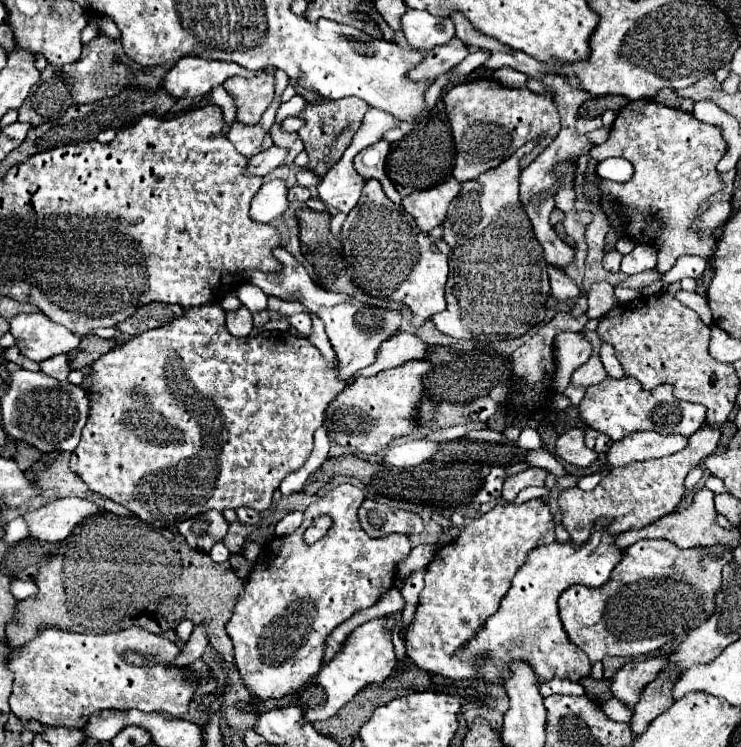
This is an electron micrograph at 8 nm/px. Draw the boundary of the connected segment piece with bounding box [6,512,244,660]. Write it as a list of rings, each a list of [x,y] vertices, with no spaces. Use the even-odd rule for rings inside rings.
[[[112,512],[92,516],[78,524],[78,528],[66,538],[58,550],[36,576],[36,584],[40,588],[38,596],[22,600],[18,606],[18,622],[6,628],[6,636],[10,646],[22,648],[30,642],[36,632],[44,626],[54,626],[72,632],[116,632],[128,626],[142,626],[154,634],[162,634],[170,628],[176,628],[180,620],[190,620],[194,624],[206,622],[210,644],[228,660],[228,654],[234,654],[232,642],[224,630],[224,624],[230,620],[234,606],[244,590],[244,580],[236,576],[230,562],[216,564],[208,554],[190,548],[188,544],[180,544],[172,538],[168,530],[154,528],[138,518],[116,516]]]

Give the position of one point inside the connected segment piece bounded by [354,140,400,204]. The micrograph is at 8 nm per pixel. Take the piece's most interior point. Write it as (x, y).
(371, 163)

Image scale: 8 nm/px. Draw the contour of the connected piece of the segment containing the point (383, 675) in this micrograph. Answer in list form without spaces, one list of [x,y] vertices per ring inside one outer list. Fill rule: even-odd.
[[[376,618],[358,626],[346,640],[344,650],[334,660],[324,664],[322,670],[316,674],[314,680],[318,686],[324,688],[326,702],[324,706],[308,708],[304,712],[304,720],[306,722],[328,720],[340,710],[340,706],[344,706],[350,698],[354,698],[360,688],[372,682],[384,682],[394,670],[394,666],[396,666],[396,654],[394,654],[394,644],[392,644],[392,632],[386,630],[386,618]]]

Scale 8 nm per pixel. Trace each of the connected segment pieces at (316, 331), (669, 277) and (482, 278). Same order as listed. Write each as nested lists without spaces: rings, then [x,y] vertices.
[[[312,314],[312,334],[308,336],[308,340],[322,352],[322,356],[324,356],[326,360],[332,362],[332,360],[336,358],[336,352],[334,352],[328,336],[326,336],[326,332],[324,332],[324,322],[322,322],[316,314]]]
[[[682,256],[680,260],[676,260],[676,264],[672,266],[672,270],[668,270],[666,274],[660,276],[662,282],[678,282],[682,278],[698,278],[704,270],[706,270],[708,260],[706,258],[698,258],[698,256]]]
[[[542,138],[524,144],[514,156],[504,160],[498,168],[492,168],[480,174],[474,180],[462,182],[460,194],[450,202],[448,214],[444,220],[444,240],[452,246],[450,252],[450,276],[446,282],[446,310],[434,314],[432,322],[436,328],[458,340],[506,340],[526,334],[532,326],[544,320],[546,302],[550,294],[548,282],[548,262],[544,258],[540,242],[534,238],[534,230],[526,212],[520,204],[520,174],[522,158],[528,156]]]

